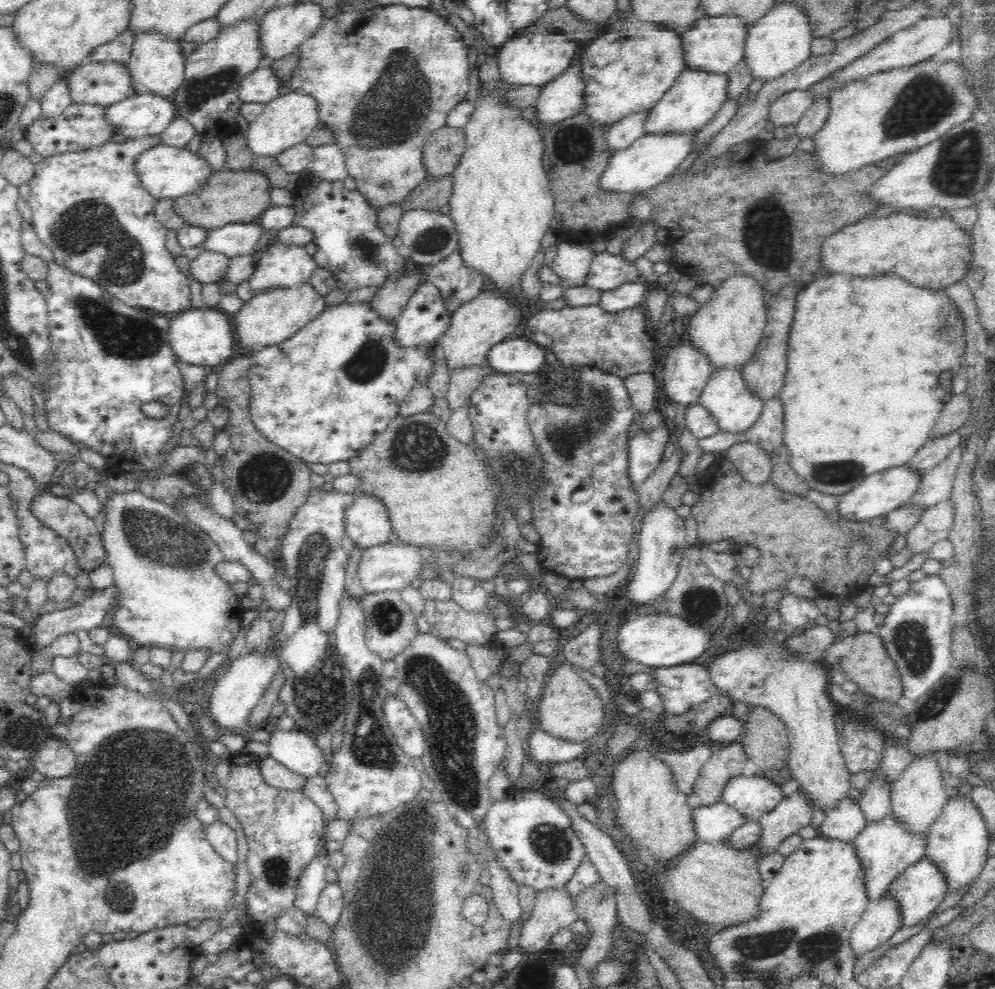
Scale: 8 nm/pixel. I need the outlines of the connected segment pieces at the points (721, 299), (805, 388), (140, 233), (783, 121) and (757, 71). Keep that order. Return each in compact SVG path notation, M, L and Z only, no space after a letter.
M731 276L715 288L711 297L688 318L689 342L708 357L712 370L720 367L741 370L752 358L764 335L767 319L762 292L754 277Z
M842 273L826 275L802 287L794 302L794 314L790 322L787 370L782 392L779 394L783 412L783 444L790 455L790 466L812 490L839 497L850 492L865 476L906 465L922 448L928 432L938 418L944 405L952 398L950 379L954 374L962 374L960 358L966 346L962 313L956 309L948 295L938 296L936 291L911 285L896 275L877 277L853 277Z
M156 135L148 136L148 138L130 139L123 142L108 141L100 146L90 147L78 152L65 152L41 159L35 158L34 174L28 183L30 185L28 203L33 214L30 223L38 238L52 251L58 265L66 267L68 271L76 275L92 279L95 283L100 284L100 287L106 290L109 295L117 297L122 303L133 307L149 309L157 314L172 314L172 312L180 312L186 310L186 308L190 309L190 282L188 281L188 275L180 271L176 266L174 257L172 257L170 252L166 249L166 234L168 234L168 229L160 225L160 223L156 221L156 217L154 217L154 207L156 207L159 200L153 198L142 187L138 175L136 175L136 171L132 168L134 160L136 160L136 156L138 156L140 152L144 152L144 150L156 146L158 143L160 143L160 138Z
M793 91L784 93L772 104L767 114L768 121L775 128L796 125L802 116L810 109L811 96L806 91Z
M776 4L748 30L743 60L753 81L768 84L770 80L799 68L811 58L811 43L814 35L810 30L809 16L796 4Z

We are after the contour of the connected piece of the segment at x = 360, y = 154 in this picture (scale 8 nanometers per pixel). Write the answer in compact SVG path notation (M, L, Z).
M392 4L380 5L361 11L336 13L330 19L322 20L318 32L305 40L299 48L301 60L298 68L294 70L289 87L292 92L297 94L312 96L312 99L317 103L320 126L333 133L334 143L345 154L345 165L349 176L356 181L357 190L366 197L368 203L375 209L388 204L400 205L404 198L423 182L427 174L426 167L422 164L422 154L426 140L436 130L445 126L448 114L456 108L459 102L466 99L471 69L468 61L469 49L460 38L462 38L460 32L457 32L452 24L448 24L446 18L441 18L427 7Z

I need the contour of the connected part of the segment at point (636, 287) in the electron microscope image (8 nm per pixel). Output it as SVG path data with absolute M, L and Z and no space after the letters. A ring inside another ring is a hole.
M640 278L602 292L597 305L606 312L618 312L644 303L644 294L646 294L646 282Z

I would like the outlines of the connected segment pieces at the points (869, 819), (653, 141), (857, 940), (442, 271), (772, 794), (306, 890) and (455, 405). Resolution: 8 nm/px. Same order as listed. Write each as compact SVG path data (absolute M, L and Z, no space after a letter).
M888 741L884 746L880 764L874 769L851 775L851 786L862 793L859 808L866 820L866 826L888 818L891 814L891 786L900 778L907 766L914 760L905 744Z
M642 135L634 144L610 156L599 179L599 188L607 194L644 194L664 183L686 158L696 135Z
M882 895L870 901L849 936L849 946L856 960L885 944L900 929L900 920L898 903L892 897Z
M458 251L434 266L424 267L424 272L426 280L438 287L450 316L461 304L470 302L487 285L484 276L464 265Z
M747 771L731 778L721 794L722 802L734 808L747 822L760 822L782 802L780 785L772 783L766 774Z
M327 852L321 853L307 864L298 879L294 906L306 917L315 914L320 893L328 884L328 879L326 879L328 867Z
M488 366L462 367L450 373L448 392L444 399L446 408L454 413L461 406L468 404L470 395L484 376L488 376L492 369Z

